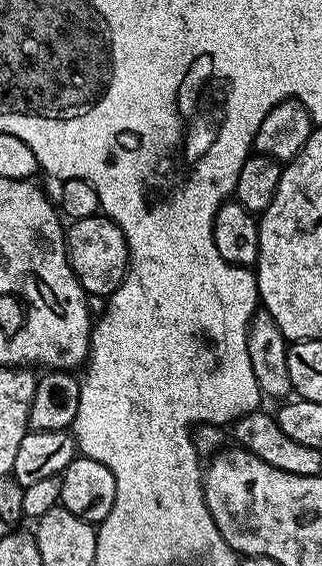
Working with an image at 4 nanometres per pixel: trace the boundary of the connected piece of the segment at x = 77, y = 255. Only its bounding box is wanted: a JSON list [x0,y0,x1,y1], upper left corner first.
[65,214,130,297]

